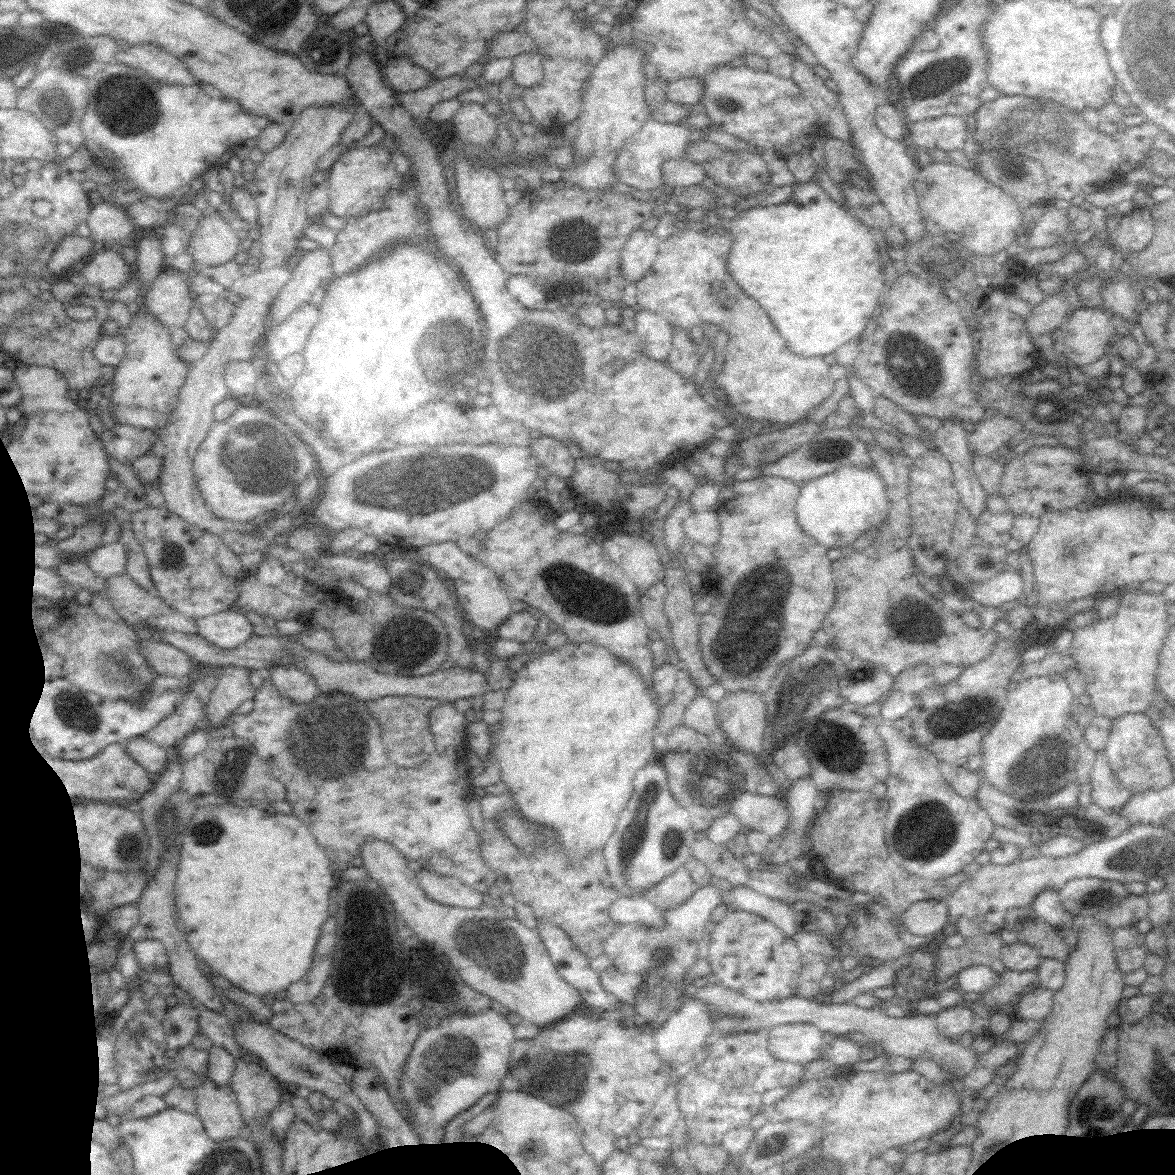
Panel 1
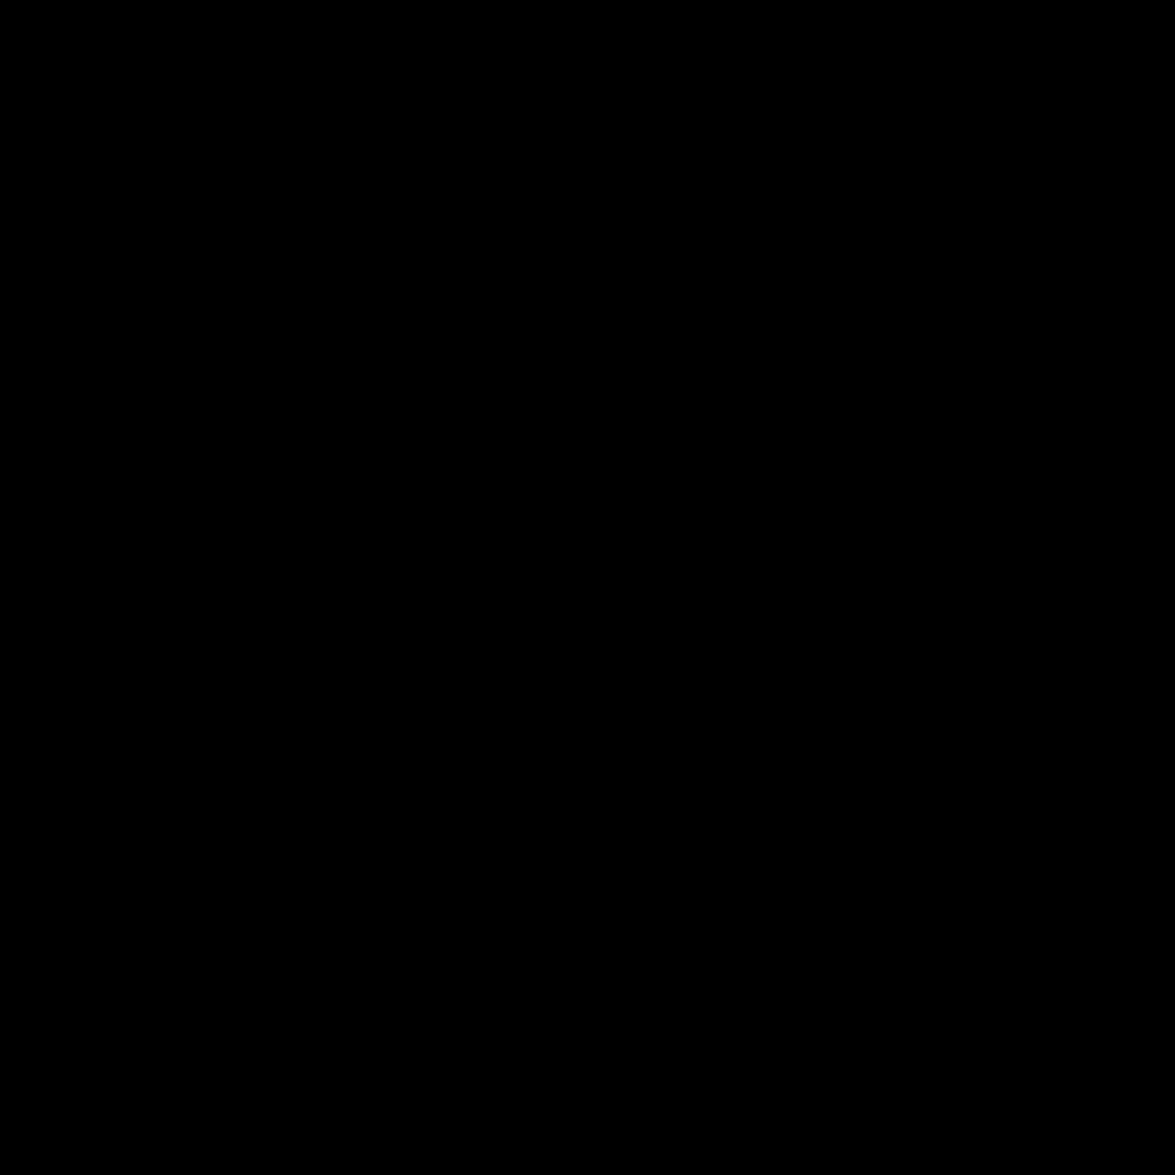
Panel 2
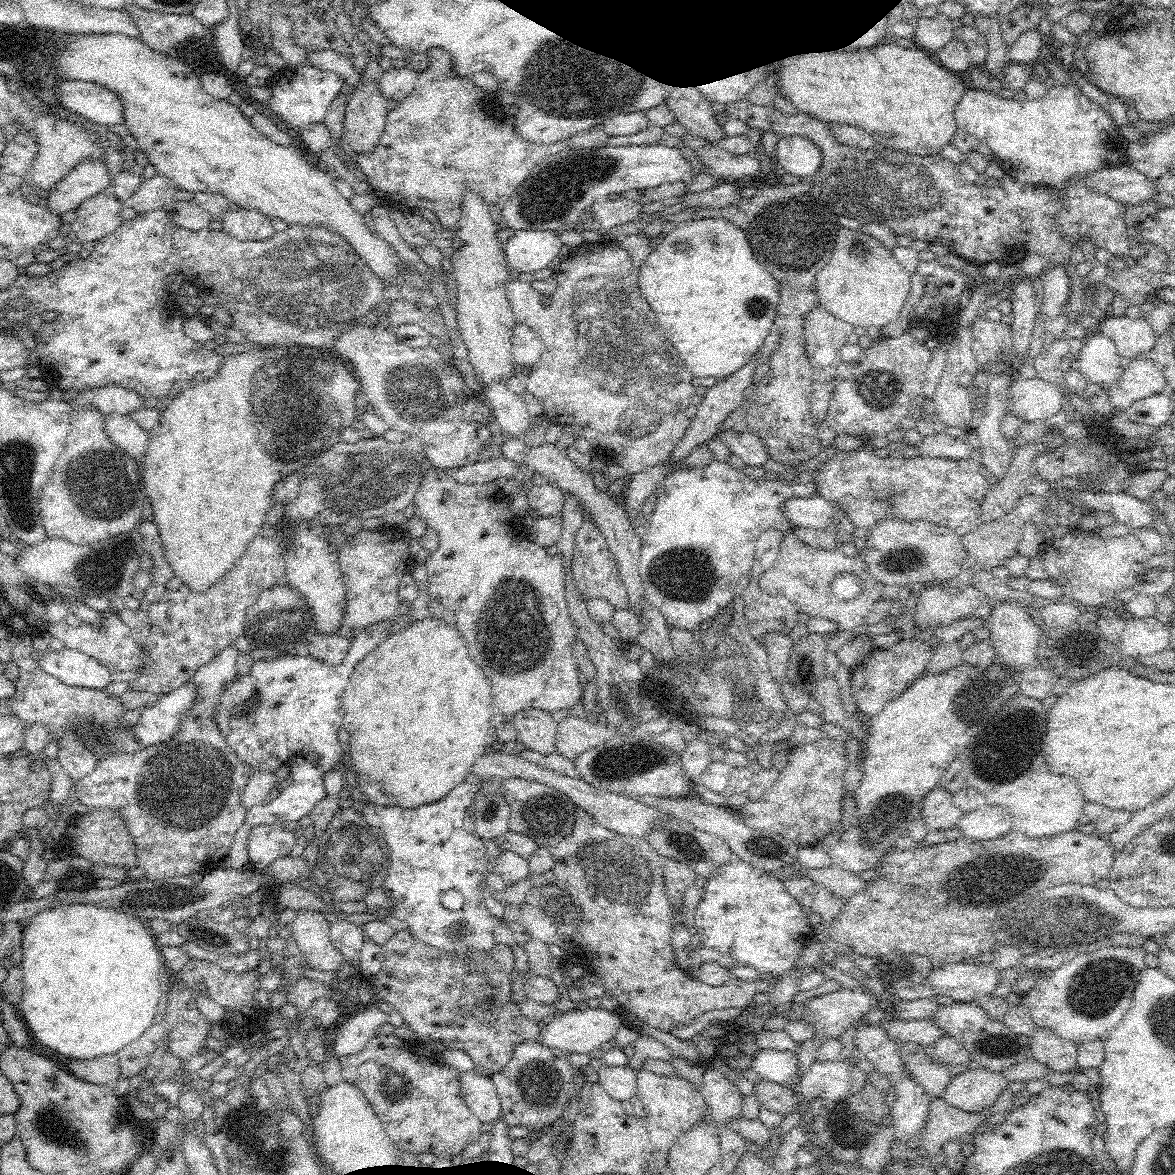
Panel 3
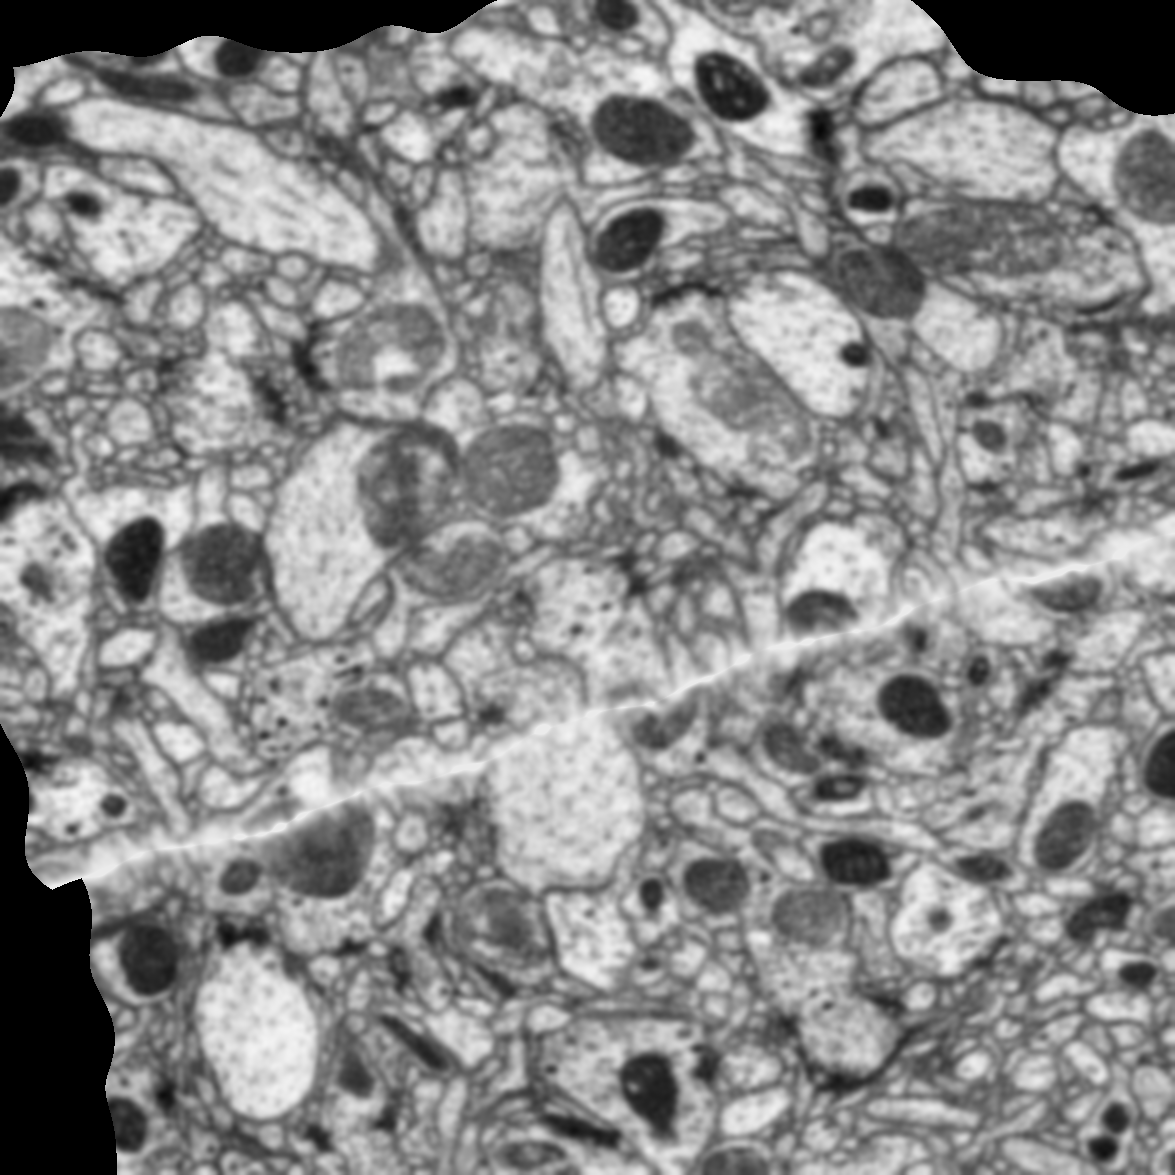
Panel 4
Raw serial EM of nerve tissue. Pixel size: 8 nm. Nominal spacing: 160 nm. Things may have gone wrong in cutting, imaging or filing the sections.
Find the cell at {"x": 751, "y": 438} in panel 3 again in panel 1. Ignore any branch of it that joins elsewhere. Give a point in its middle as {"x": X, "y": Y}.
{"x": 689, "y": 284}

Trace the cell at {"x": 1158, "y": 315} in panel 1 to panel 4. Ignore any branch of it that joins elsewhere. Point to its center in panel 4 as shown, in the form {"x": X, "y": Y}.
{"x": 1135, "y": 404}

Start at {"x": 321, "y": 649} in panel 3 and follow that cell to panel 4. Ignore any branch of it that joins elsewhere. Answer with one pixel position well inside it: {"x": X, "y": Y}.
{"x": 453, "y": 735}

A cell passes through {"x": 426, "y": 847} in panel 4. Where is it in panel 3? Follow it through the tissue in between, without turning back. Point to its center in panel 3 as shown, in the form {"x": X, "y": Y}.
{"x": 258, "y": 788}

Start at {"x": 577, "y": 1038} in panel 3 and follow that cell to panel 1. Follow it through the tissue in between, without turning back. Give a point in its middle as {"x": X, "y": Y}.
{"x": 679, "y": 1039}

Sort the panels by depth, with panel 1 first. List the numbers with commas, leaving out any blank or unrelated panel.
1, 4, 3

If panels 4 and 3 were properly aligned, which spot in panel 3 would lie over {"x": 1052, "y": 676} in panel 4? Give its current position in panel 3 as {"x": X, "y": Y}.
{"x": 875, "y": 653}

